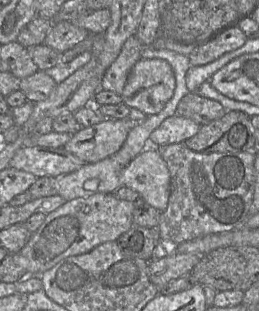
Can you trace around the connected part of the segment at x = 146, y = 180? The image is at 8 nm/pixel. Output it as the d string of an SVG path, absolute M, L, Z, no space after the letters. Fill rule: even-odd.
M148 147L120 173L121 186L141 195L146 204L163 212L170 194L170 173L158 149Z

